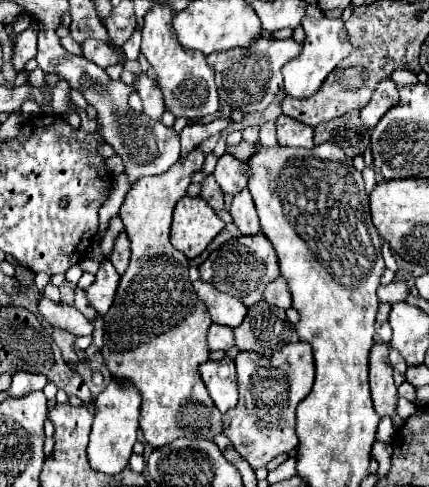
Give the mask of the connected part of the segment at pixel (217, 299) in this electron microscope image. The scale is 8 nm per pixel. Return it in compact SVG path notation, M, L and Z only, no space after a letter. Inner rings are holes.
M202 280L194 282L194 290L206 302L212 322L222 324L222 326L230 326L230 328L236 328L242 324L248 308L240 300L236 300L228 294L216 292L216 288L212 288L212 284L202 282Z

